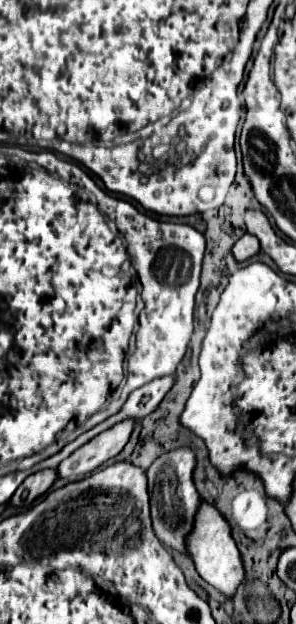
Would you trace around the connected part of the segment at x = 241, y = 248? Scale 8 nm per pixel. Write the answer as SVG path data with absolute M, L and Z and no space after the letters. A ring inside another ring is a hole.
M244 234L234 246L232 246L232 252L234 252L234 258L238 262L244 262L248 260L250 256L254 256L256 252L260 250L260 244L258 244L258 238L252 236L252 234Z

